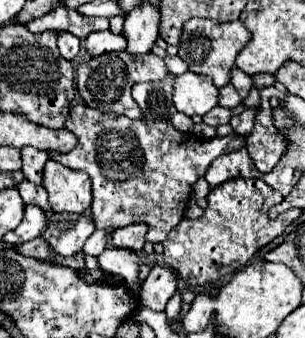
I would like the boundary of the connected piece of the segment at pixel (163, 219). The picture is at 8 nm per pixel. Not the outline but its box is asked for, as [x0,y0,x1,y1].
[49,104,245,244]

